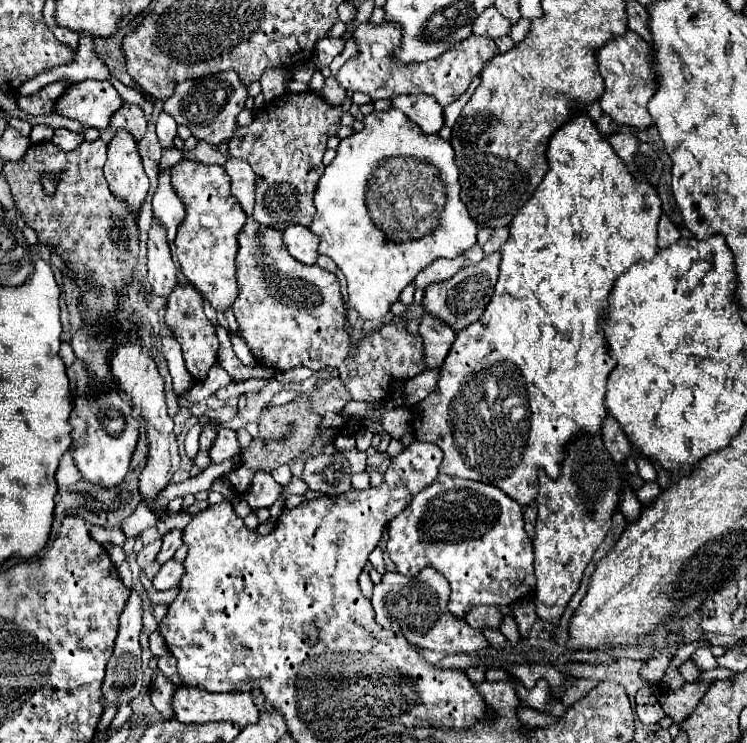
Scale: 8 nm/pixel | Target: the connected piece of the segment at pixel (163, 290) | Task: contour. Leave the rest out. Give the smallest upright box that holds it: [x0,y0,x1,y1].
[147,219,177,297]

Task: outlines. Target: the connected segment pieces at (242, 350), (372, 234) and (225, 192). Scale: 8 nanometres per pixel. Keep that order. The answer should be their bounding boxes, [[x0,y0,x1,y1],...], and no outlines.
[[229,333,257,367],[309,107,477,321],[171,159,247,311]]

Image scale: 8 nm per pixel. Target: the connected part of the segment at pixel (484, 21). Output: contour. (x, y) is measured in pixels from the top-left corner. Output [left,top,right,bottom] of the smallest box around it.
[473,7,511,39]

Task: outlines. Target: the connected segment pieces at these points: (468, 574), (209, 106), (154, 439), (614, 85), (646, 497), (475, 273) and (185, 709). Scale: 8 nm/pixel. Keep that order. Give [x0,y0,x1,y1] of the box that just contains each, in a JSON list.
[[387,475,535,617],[163,71,247,145],[111,341,179,501],[597,31,655,129],[637,481,659,505],[423,253,501,333],[173,687,259,727]]

